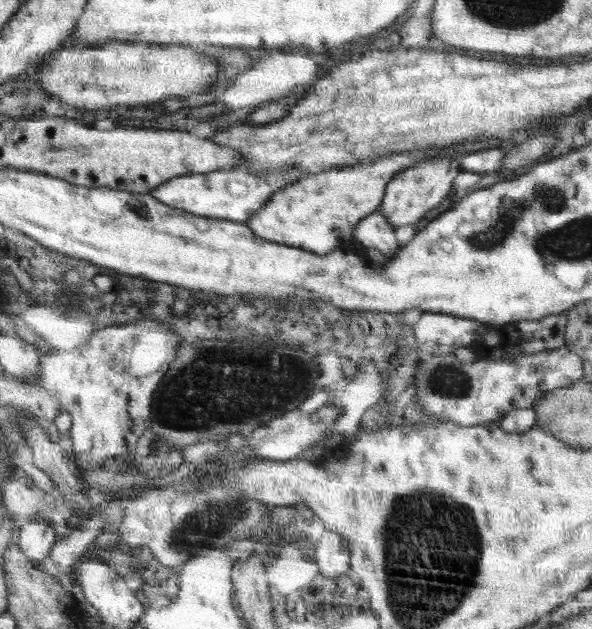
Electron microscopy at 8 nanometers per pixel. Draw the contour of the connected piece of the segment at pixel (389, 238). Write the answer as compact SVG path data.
M377 211L358 223L354 231L354 240L366 248L373 247L392 256L402 247L394 237L395 230L387 217Z

